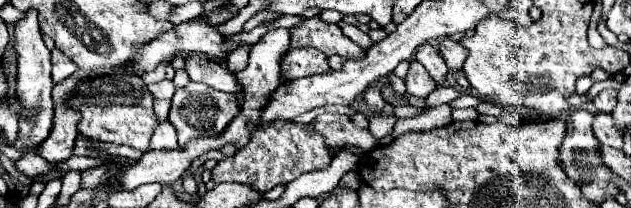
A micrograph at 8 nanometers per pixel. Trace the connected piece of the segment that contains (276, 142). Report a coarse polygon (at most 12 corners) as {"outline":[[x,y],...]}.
{"outline":[[278,122],[216,164],[216,184],[266,192],[322,170],[314,122]]}

